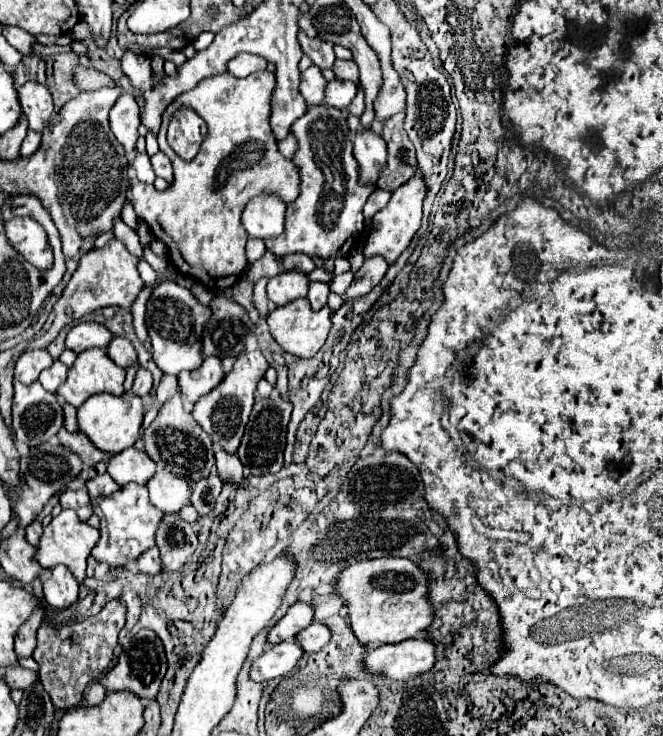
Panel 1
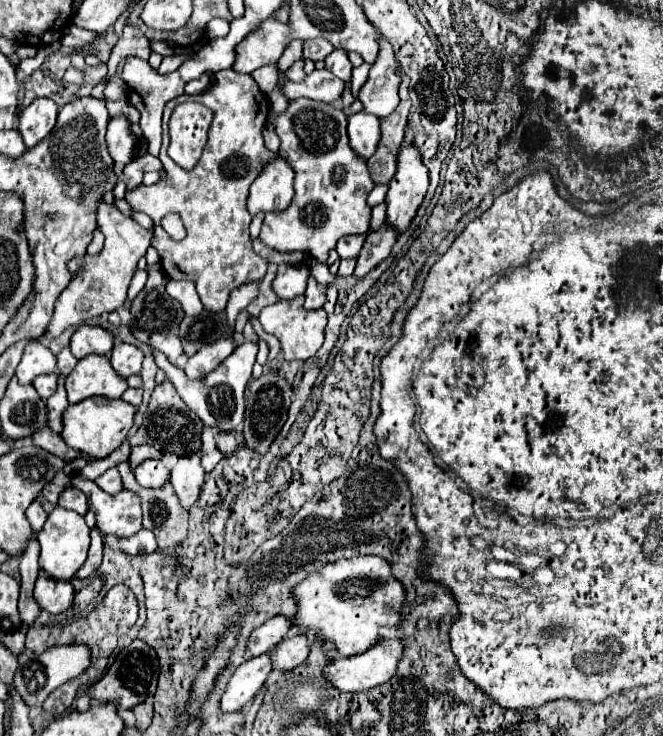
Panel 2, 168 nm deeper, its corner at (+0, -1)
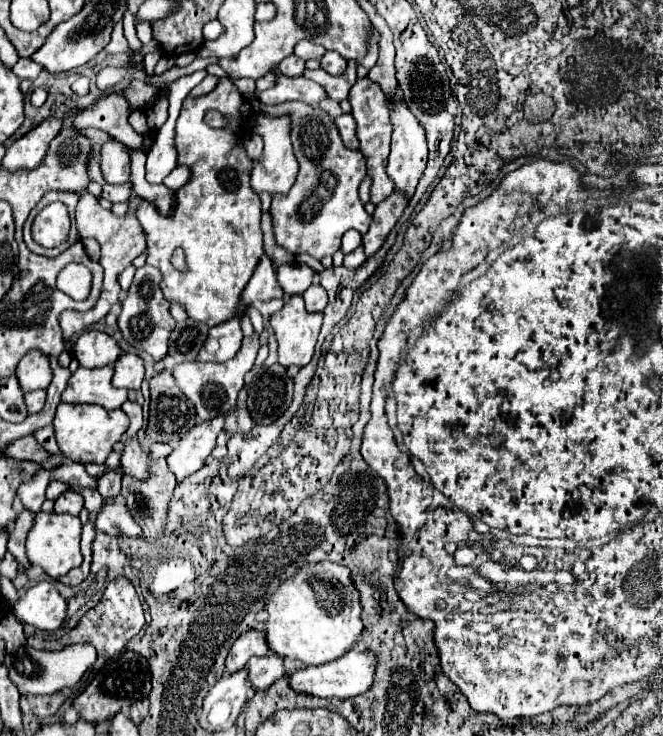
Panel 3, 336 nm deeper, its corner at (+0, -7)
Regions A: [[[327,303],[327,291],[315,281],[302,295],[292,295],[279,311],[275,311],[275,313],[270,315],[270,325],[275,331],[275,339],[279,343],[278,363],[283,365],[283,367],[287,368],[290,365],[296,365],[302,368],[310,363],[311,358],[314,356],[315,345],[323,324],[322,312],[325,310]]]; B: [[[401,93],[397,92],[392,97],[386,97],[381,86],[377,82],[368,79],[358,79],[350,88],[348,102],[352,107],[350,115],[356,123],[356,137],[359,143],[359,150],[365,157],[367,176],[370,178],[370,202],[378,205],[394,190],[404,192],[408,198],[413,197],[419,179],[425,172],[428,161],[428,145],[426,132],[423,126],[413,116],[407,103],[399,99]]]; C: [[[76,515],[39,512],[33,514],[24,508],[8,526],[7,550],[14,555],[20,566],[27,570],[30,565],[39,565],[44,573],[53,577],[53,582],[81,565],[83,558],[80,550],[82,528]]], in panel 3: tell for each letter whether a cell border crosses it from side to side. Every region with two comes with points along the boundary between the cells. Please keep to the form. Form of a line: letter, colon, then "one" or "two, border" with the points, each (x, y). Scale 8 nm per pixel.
A: two, border (302, 295), (306, 310), (309, 312), (321, 312)
B: two, border (389, 97), (387, 105), (392, 131), (385, 170), (392, 181), (394, 189)
C: two, border (34, 514), (25, 538), (25, 554), (30, 564)

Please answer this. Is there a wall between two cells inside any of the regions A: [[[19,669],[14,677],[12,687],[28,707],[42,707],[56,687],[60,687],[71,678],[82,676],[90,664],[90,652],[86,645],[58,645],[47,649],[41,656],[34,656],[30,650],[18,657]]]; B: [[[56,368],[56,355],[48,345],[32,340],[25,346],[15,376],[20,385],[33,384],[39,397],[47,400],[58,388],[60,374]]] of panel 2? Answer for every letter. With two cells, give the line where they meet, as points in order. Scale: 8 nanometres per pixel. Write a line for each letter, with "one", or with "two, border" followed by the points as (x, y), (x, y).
A: one
B: two, border (56, 371), (39, 374), (32, 383)

